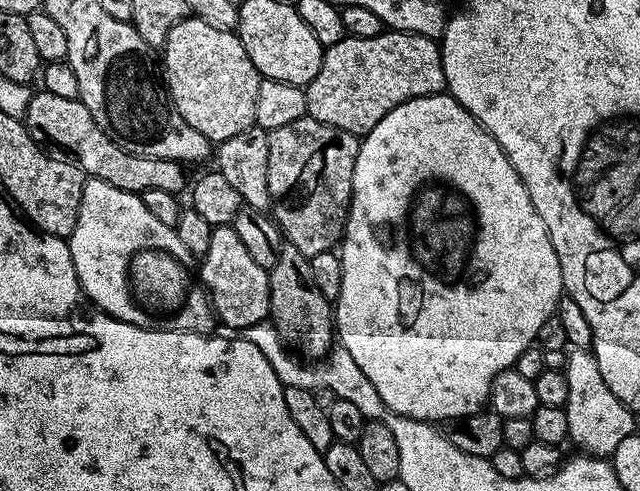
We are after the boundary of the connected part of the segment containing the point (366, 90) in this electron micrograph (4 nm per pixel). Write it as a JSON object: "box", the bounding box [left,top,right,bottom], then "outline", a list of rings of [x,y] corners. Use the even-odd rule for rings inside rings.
{"box":[305,31,445,135],"outline":[[[384,31],[372,39],[347,35],[340,43],[325,46],[320,71],[305,86],[306,111],[328,127],[365,135],[404,102],[434,97],[445,89],[442,51],[435,38],[397,31]]]}

